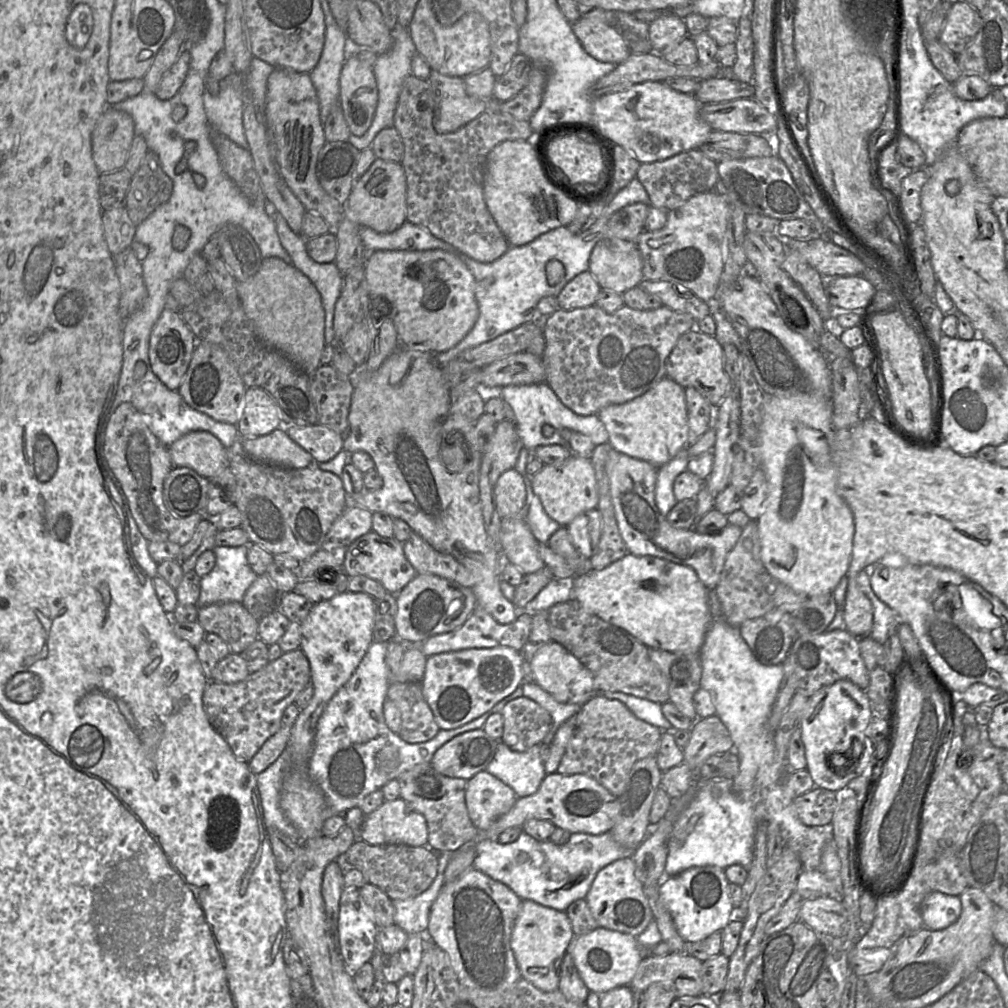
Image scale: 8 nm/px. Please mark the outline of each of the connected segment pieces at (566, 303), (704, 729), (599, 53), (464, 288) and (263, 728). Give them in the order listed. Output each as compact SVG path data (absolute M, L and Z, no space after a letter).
M590 271L570 280L556 297L560 309L573 310L595 305L602 288Z
M718 716L698 719L689 731L689 741L683 748L683 762L692 772L710 756L733 749L729 731Z
M582 18L572 29L584 50L600 62L620 64L631 54L618 29L600 20Z
M442 250L369 252L364 268L369 300L380 296L390 304L398 346L432 353L447 351L463 340L478 319L474 277L465 263L451 253Z
M299 648L283 653L245 680L226 684L208 681L203 705L213 728L224 738L235 757L249 762L262 745L282 727L285 709L311 682L309 661Z

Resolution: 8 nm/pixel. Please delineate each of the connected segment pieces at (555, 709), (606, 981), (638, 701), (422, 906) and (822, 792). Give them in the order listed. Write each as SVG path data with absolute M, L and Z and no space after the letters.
M372 642L350 679L328 702L317 724L314 747L307 763L307 774L323 793L327 807L333 815L341 815L357 807L367 795L380 790L389 781L398 779L414 766L430 763L435 752L447 741L464 732L482 728L492 714L500 712L509 701L517 697L529 698L549 712L552 725L543 739L543 743L547 745L552 743L558 728L582 707L579 704L560 703L536 683L524 682L521 687L471 722L450 730L440 729L434 738L426 742L407 743L388 728L384 719L383 704L391 684L385 664L387 650L388 642Z
M598 927L588 934L574 937L567 952L571 954L578 974L587 988L603 995L615 988L627 986L647 954L664 956L672 953L672 949L661 941L652 949L646 950L638 943L637 938L630 934Z
M604 691L598 692L608 699L615 699L622 702L638 719L652 724L663 732L674 734L678 731L672 727L670 722L664 717L661 704L647 699L638 698L622 692Z
M428 844L426 847L438 856L438 872L434 881L427 890L418 896L405 900L393 901L395 908L395 924L403 929L408 935L426 934L429 925L431 906L445 883L445 868L454 852L433 850Z
M814 786L808 792L797 796L793 806L799 820L809 827L830 827L837 808L836 792Z

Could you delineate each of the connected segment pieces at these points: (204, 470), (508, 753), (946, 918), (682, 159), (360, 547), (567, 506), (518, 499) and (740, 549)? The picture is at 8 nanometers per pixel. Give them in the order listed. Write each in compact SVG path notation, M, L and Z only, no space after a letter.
M207 431L189 432L169 446L173 467L187 467L210 479L229 464L229 450Z
M499 742L495 756L485 771L512 788L518 798L530 796L538 790L547 774L544 768L544 762L541 760L539 754L540 745L536 744L525 752L516 752L504 743Z
M930 892L921 905L924 928L934 931L943 930L959 918L961 910L959 896Z
M694 149L665 160L643 163L637 171L636 178L644 186L650 199L650 206L670 211L697 194L713 190L719 181L719 174L717 163L700 150Z
M374 531L357 538L349 546L342 571L349 577L362 575L374 579L392 595L397 595L417 575L415 568L405 557L404 544L394 537L385 538Z
M571 455L562 463L544 465L531 477L531 484L547 515L562 527L566 527L577 515L596 508L599 501L591 460L576 455Z
M515 468L501 474L494 488L495 504L502 518L525 518L526 485L524 477Z
M750 520L727 555L715 588L726 622L731 626L740 627L746 620L761 617L773 610L774 602L767 590L767 585L773 581L775 580L767 572L761 560L761 542L757 522Z

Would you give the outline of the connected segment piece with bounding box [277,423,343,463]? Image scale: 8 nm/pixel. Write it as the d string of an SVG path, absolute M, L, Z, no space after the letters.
M281 423L277 429L286 431L294 442L310 453L314 463L328 462L343 450L343 436L320 423L308 426L295 426Z

